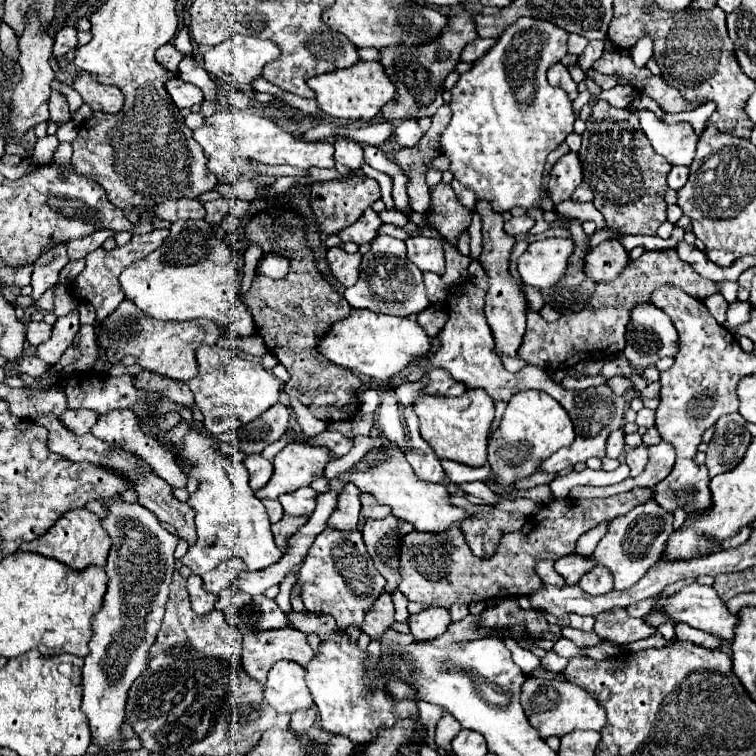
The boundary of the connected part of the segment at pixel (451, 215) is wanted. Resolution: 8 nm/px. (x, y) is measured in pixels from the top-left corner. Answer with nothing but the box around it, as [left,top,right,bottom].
[428,184,470,244]

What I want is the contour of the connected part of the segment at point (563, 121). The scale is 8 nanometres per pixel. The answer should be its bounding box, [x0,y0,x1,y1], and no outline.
[440,16,574,214]

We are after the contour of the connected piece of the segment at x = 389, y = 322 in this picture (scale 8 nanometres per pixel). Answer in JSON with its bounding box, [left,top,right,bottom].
[318,310,430,380]

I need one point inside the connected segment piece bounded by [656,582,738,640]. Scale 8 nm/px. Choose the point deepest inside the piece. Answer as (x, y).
(702, 608)

